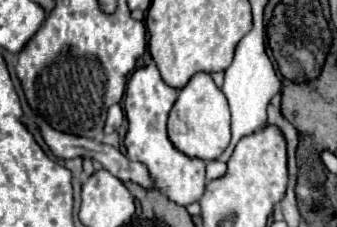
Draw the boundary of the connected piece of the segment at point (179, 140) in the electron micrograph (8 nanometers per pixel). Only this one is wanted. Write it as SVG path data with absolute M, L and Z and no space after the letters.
M196 74L180 92L168 118L168 136L176 150L190 158L218 160L230 144L230 112L226 96L216 88L210 74Z

